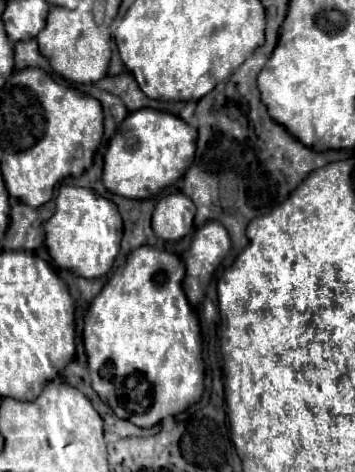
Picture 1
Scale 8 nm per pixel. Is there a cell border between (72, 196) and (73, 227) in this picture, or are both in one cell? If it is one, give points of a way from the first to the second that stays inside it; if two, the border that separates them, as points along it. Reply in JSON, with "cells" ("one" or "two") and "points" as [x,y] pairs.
{"cells":"one","points":[[75,212]]}

